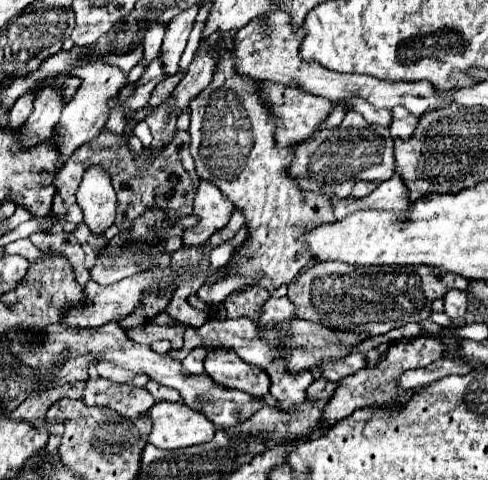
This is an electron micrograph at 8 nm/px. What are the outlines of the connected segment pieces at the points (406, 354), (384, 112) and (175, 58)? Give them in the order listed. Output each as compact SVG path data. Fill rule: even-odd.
M430 335L414 339L414 341L392 343L390 349L386 351L384 359L376 367L360 369L358 373L342 379L340 387L336 389L334 397L330 399L330 403L324 409L324 425L328 427L328 423L336 423L336 421L352 415L356 409L362 409L362 407L378 407L378 405L388 405L388 403L394 403L394 401L406 401L410 391L402 391L402 389L396 387L396 379L400 377L400 373L406 371L406 369L426 367L432 361L438 361L442 357L444 349L446 347L440 343L440 339L430 337Z
M352 97L352 99L342 99L342 101L332 101L332 109L336 109L336 107L344 107L348 111L358 111L372 125L384 125L384 127L388 127L392 123L392 111L390 109L376 109L376 107L372 107L364 99Z
M198 7L184 9L180 15L176 15L176 19L166 29L166 37L164 37L164 43L162 43L164 73L166 75L174 75L178 71L178 61L180 61L180 55L186 47L188 35L194 27L196 13L198 13Z

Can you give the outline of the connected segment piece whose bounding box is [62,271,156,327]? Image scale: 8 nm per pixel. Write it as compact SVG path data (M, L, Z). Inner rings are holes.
M142 271L128 279L122 279L120 283L106 285L106 287L98 285L96 281L90 281L84 287L86 305L82 309L70 309L66 313L66 317L62 319L62 323L72 325L72 327L100 327L104 323L124 319L124 315L130 315L136 311L136 307L140 307L140 295L144 295L144 291L148 291L148 287L156 287L156 271Z

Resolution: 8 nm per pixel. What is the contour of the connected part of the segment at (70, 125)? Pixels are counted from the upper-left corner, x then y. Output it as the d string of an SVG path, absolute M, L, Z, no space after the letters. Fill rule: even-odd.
M92 61L84 67L74 67L72 69L76 77L82 79L78 91L74 93L74 97L64 105L62 109L62 117L56 125L60 137L56 139L56 145L60 149L60 161L66 163L70 159L70 155L74 153L74 149L78 149L80 145L92 141L100 129L106 125L108 121L108 113L110 113L110 101L120 93L120 89L126 85L128 75L118 67L118 65L110 65L106 61Z

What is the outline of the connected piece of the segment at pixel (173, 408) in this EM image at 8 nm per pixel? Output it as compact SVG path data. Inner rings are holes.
M158 401L148 411L152 419L152 433L148 441L160 449L180 449L190 447L184 441L194 441L196 445L212 441L216 427L204 413L184 407L184 403Z

